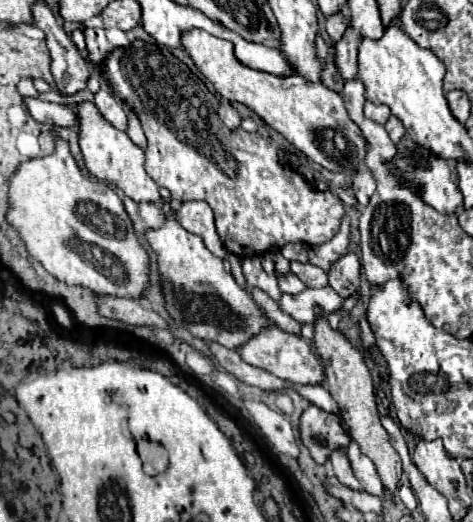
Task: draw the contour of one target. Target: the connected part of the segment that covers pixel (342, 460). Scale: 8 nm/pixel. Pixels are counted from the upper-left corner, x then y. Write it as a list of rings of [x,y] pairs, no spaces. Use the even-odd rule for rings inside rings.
[[[344,450],[332,452],[330,462],[332,462],[332,466],[334,466],[336,478],[338,478],[344,486],[348,486],[348,488],[352,488],[352,490],[362,490],[362,484],[360,484],[360,482],[354,478],[354,474],[352,474],[352,468],[350,468],[350,462],[348,462]]]

